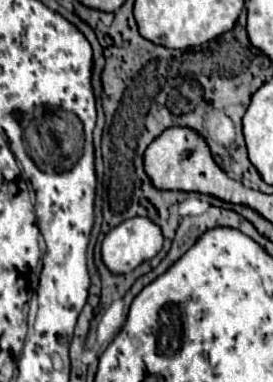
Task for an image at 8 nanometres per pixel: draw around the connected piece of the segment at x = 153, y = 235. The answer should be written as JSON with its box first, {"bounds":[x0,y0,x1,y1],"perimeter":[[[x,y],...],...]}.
{"bounds":[102,216,162,274],"perimeter":[[[134,216],[110,230],[102,242],[102,260],[114,274],[132,272],[162,248],[162,228],[146,216]]]}

